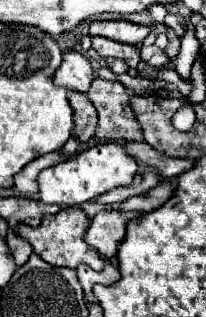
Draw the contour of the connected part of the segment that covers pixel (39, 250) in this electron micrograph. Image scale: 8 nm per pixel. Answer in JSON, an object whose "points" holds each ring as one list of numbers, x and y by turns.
{"points":[[63,208,59,214,55,216,47,216,43,218,41,226,31,228,31,226,19,226,17,234,21,238,25,238,33,252,37,256,41,256,45,262,49,262,51,266,67,266,67,268,77,268,79,264,87,264,89,268,101,272,103,270,103,260,99,258,99,252,93,250,83,238,85,232,89,228,89,218,81,208]]}

